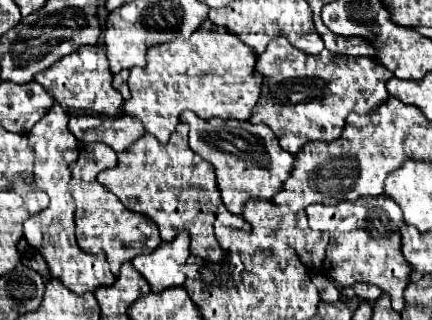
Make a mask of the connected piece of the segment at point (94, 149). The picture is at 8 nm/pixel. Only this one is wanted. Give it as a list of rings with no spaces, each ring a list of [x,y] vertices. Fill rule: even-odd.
[[[102,142],[84,144],[80,148],[80,158],[72,168],[72,180],[70,180],[70,192],[76,200],[76,240],[78,246],[88,254],[98,254],[100,250],[106,254],[112,274],[118,274],[120,266],[128,260],[132,260],[138,254],[150,254],[160,246],[158,228],[144,218],[142,214],[130,212],[122,206],[122,202],[108,192],[102,184],[98,184],[96,174],[104,168],[110,168],[110,164],[116,164],[116,152],[110,150],[110,146]]]

